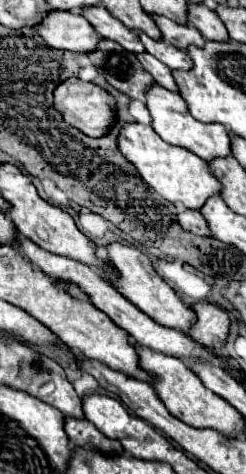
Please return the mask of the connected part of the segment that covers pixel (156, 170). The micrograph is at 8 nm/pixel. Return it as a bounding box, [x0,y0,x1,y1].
[118,122,220,210]

